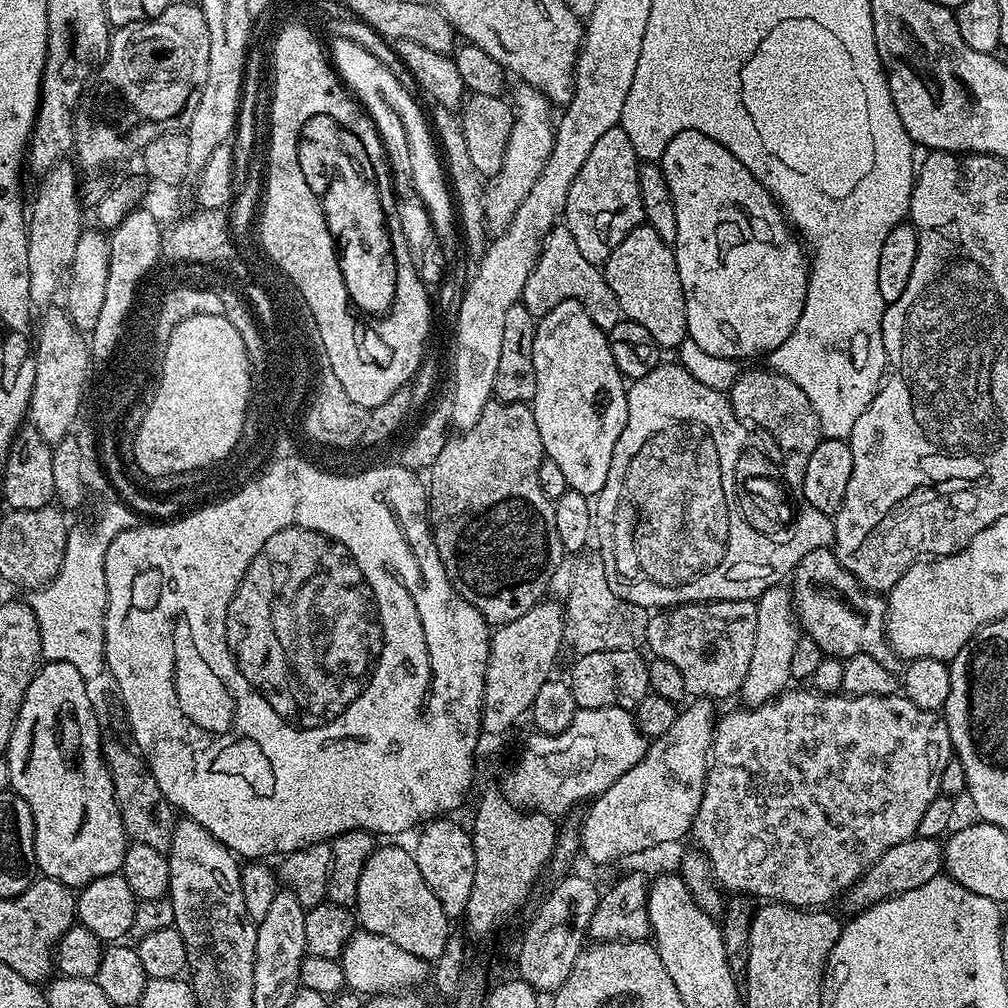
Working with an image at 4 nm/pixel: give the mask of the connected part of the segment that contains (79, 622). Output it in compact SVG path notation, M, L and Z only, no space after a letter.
M115 506L109 512L100 511L92 526L76 525L69 531L66 554L58 574L40 589L33 589L26 603L38 618L45 661L64 661L78 670L89 682L95 682L106 670L105 610L106 594L105 552L114 538L128 528L135 528L138 517L131 508Z

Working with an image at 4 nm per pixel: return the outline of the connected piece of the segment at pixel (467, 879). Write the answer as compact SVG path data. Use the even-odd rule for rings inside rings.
M437 818L428 821L419 829L420 837L416 840L414 855L418 862L418 870L422 870L422 878L426 878L426 886L434 890L434 898L442 902L442 910L446 910L449 921L463 917L468 911L470 890L474 890L474 846L472 834L467 827L455 824L452 818Z

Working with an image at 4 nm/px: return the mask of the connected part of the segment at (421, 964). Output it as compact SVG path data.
M357 930L344 948L339 959L342 966L345 985L351 991L363 994L365 997L383 996L385 994L400 994L412 990L415 984L429 979L429 961L418 958L418 954L410 954L410 950L402 950L402 946L394 946L390 938L382 938L373 932Z

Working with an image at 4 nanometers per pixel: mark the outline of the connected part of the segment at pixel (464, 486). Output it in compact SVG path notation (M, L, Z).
M493 398L482 410L482 418L478 418L478 422L474 422L474 426L465 428L456 435L448 439L446 446L442 446L442 454L438 454L438 462L434 462L426 472L428 523L432 530L432 537L454 591L463 600L470 602L470 606L474 606L474 610L478 610L478 614L482 614L482 618L490 626L514 622L522 618L526 610L530 610L545 599L550 578L554 578L554 570L558 570L560 561L566 556L562 542L558 538L558 526L554 526L554 503L546 498L546 494L542 494L542 486L538 483L538 466L546 458L542 438L538 434L538 422L534 422L534 414L528 404L502 404Z

